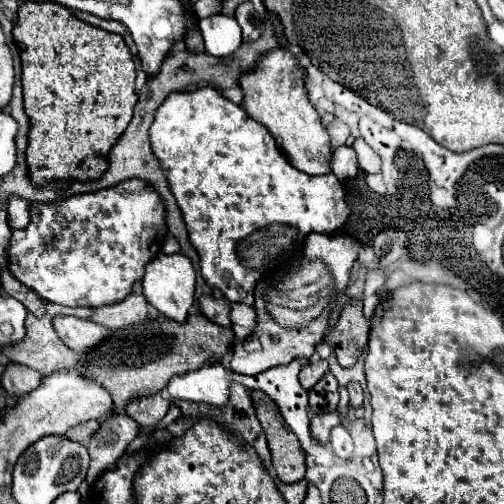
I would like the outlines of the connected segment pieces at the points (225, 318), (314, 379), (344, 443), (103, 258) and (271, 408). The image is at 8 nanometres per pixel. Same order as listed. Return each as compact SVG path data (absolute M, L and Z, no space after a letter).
M202 295L200 297L200 313L210 319L216 325L222 327L232 327L230 321L230 301L224 297L212 297L212 295Z
M318 361L318 363L308 363L300 371L300 383L308 391L312 389L324 375L328 373L328 361Z
M338 425L338 427L332 429L330 445L332 445L334 453L336 453L340 459L350 459L354 445L352 445L352 437L350 437L350 433L348 433L342 425Z
M126 179L126 181L122 181L122 183L114 185L114 187L100 189L100 191L88 193L88 195L74 195L74 197L68 197L68 199L58 201L54 205L30 205L30 217L32 217L30 225L24 231L12 231L12 239L10 239L10 265L8 265L8 269L12 271L12 275L20 283L24 283L32 291L36 291L44 301L58 303L58 305L68 305L68 307L94 307L96 309L96 307L120 303L122 299L126 299L132 293L132 285L144 277L146 263L152 261L160 253L160 247L162 247L162 243L166 241L166 235L168 235L164 201L148 185L148 181L144 181L144 179Z
M252 391L252 403L256 405L258 419L264 427L266 437L268 437L272 465L278 473L278 479L282 483L296 483L296 481L304 479L306 453L300 447L298 437L288 429L288 423L280 415L278 405L274 401L270 401L270 397L260 391Z

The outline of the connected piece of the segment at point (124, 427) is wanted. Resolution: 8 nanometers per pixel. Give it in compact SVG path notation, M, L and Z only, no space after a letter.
M116 413L104 421L100 421L98 431L88 441L90 453L90 469L86 475L88 483L94 483L102 471L112 467L126 447L136 439L140 425L128 417L126 413Z

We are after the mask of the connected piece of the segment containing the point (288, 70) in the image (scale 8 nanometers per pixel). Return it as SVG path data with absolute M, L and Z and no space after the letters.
M290 49L264 53L252 71L238 77L238 85L244 91L242 107L254 121L262 123L272 133L278 149L296 169L308 175L324 175L330 173L330 137L308 99L304 79L296 79L294 71L300 71L300 61L290 53Z

